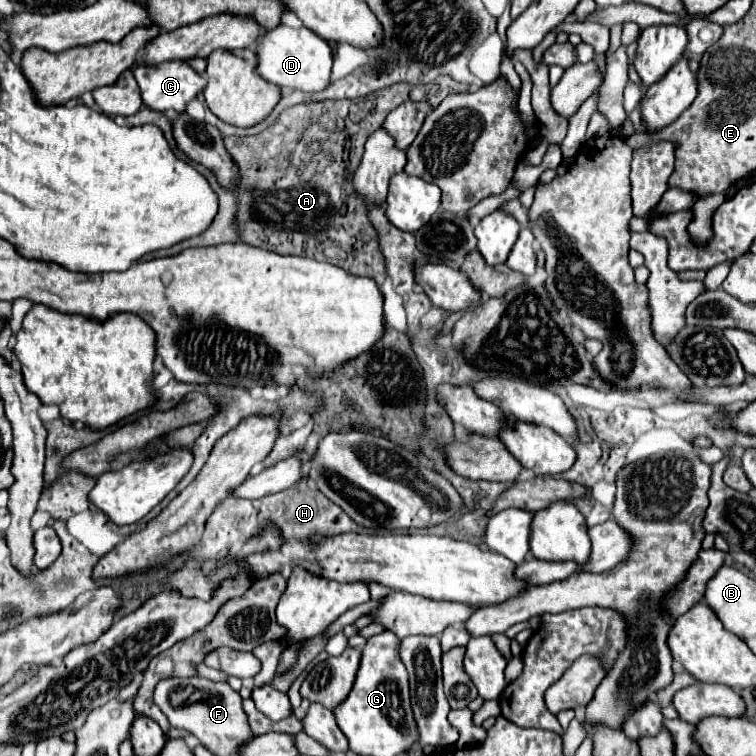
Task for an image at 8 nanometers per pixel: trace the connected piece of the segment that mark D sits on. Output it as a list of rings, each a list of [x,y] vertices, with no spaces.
[[[275,27],[267,31],[257,45],[257,73],[277,87],[289,87],[299,91],[321,91],[331,79],[333,53],[325,39],[315,35],[307,27]]]

